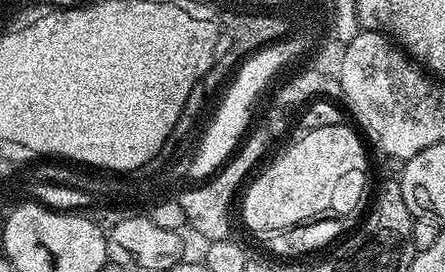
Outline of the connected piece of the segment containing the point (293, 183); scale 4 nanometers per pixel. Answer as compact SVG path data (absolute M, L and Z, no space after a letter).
M355 127L350 130L344 128L323 128L323 130L312 131L312 136L304 139L304 144L296 144L296 148L292 148L292 152L288 152L288 156L284 156L284 160L280 160L280 164L276 164L276 168L272 168L272 172L268 172L268 176L264 176L264 180L260 180L260 184L256 184L256 188L252 188L252 192L248 195L247 218L256 220L255 228L280 228L280 224L292 224L292 220L308 220L308 216L328 216L331 212L348 212L348 208L352 208L352 204L356 204L356 200L366 200L368 188L368 156L364 153L366 149L365 141L362 139L361 133Z

